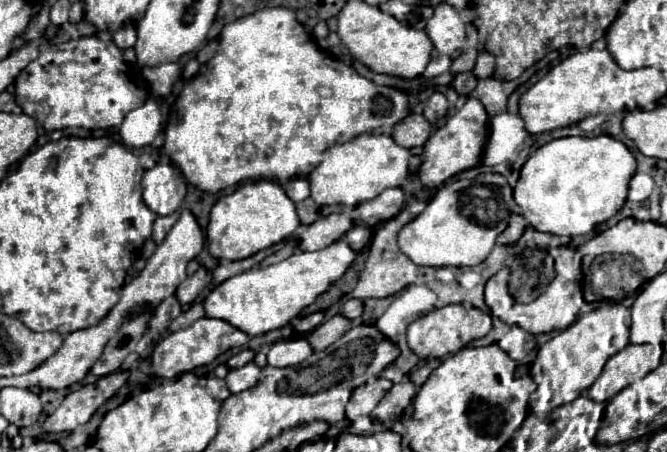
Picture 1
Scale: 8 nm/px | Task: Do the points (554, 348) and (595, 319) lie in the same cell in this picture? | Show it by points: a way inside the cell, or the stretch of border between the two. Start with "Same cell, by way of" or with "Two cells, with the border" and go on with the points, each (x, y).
Same cell, by way of (579, 326)

